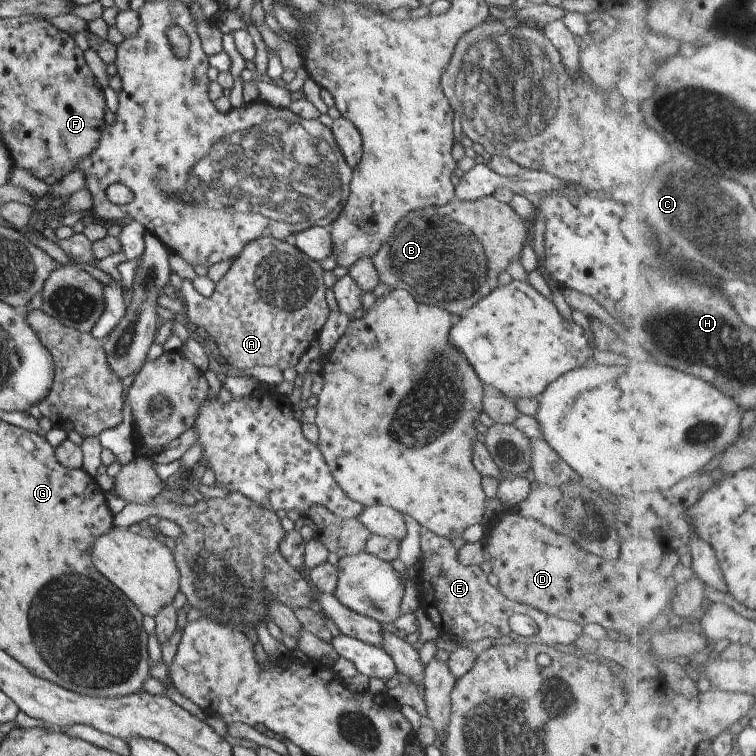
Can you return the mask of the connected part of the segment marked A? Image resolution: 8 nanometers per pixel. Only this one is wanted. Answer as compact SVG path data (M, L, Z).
M270 236L251 240L235 256L231 266L219 281L209 298L200 296L188 280L182 280L178 295L185 305L182 312L189 322L203 328L216 342L222 358L237 370L249 370L254 366L273 366L281 373L295 366L300 357L317 339L323 324L329 317L322 284L322 269L317 262L305 257L289 241L276 240Z

